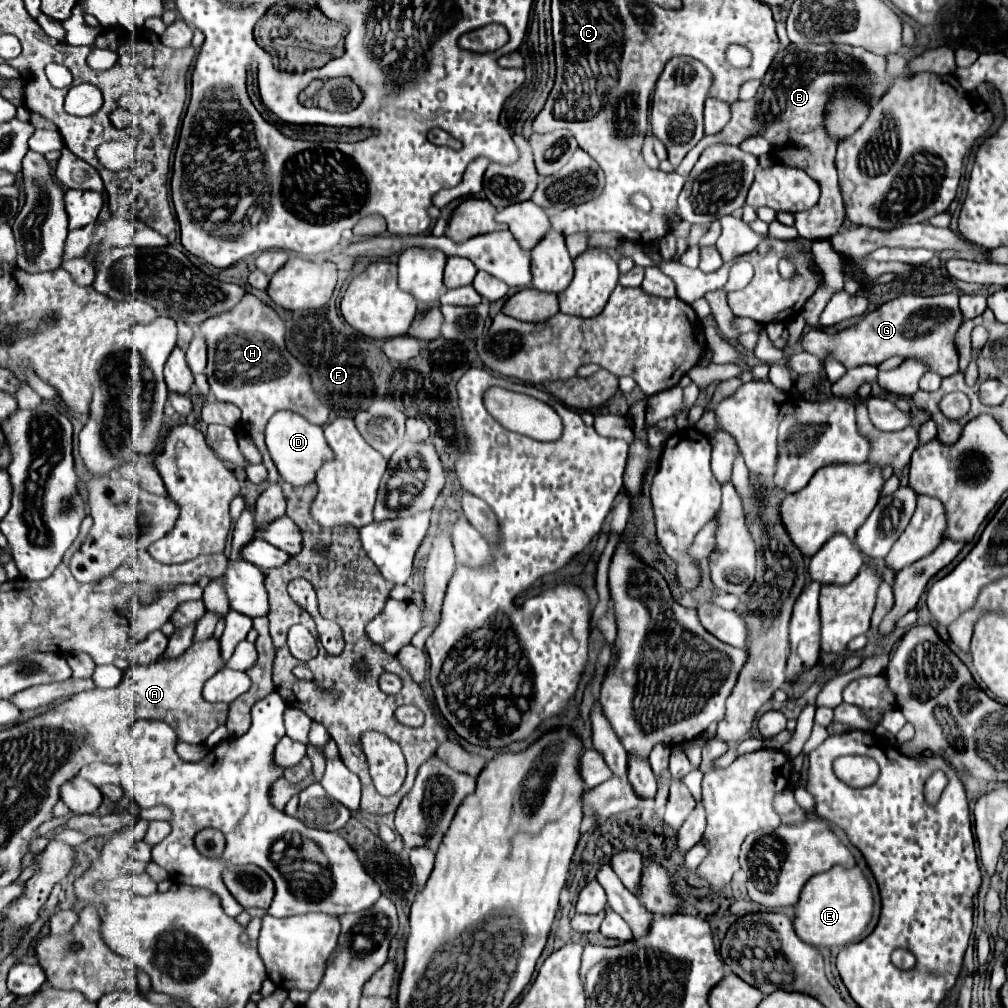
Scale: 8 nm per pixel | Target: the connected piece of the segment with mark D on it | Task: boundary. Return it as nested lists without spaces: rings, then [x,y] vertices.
[[[276,412],[268,424],[266,424],[266,446],[268,452],[278,468],[278,474],[284,482],[292,486],[304,486],[314,480],[316,470],[332,458],[332,450],[326,444],[326,438],[322,434],[322,426],[316,426],[304,416],[294,414],[294,412]]]

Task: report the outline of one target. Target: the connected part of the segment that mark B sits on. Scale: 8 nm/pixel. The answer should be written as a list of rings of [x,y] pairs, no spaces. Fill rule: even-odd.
[[[814,44],[808,48],[790,46],[786,50],[780,50],[770,70],[766,72],[754,100],[734,102],[730,110],[732,118],[722,128],[722,132],[714,136],[704,136],[704,140],[700,140],[686,154],[676,172],[686,178],[700,157],[700,152],[714,142],[740,144],[750,136],[764,136],[774,144],[772,150],[774,160],[806,170],[820,184],[822,196],[818,204],[808,212],[794,214],[796,216],[794,226],[802,238],[826,240],[834,236],[844,222],[844,204],[834,168],[838,140],[836,136],[828,134],[824,122],[828,114],[828,102],[834,98],[834,92],[840,86],[846,90],[854,90],[862,102],[874,106],[890,90],[892,84],[894,76],[886,68],[886,58],[876,56],[864,48],[854,48],[848,44]]]

